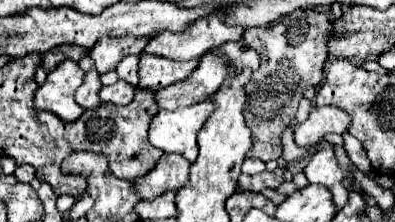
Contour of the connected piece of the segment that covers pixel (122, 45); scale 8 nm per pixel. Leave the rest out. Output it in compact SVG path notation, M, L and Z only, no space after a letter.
M152 33L148 37L138 37L134 41L134 37L102 37L92 49L90 49L90 57L94 61L94 67L100 73L106 73L110 69L114 69L118 65L118 61L126 55L140 55L144 51L144 47L148 45L148 41L152 37L156 37L158 33Z

